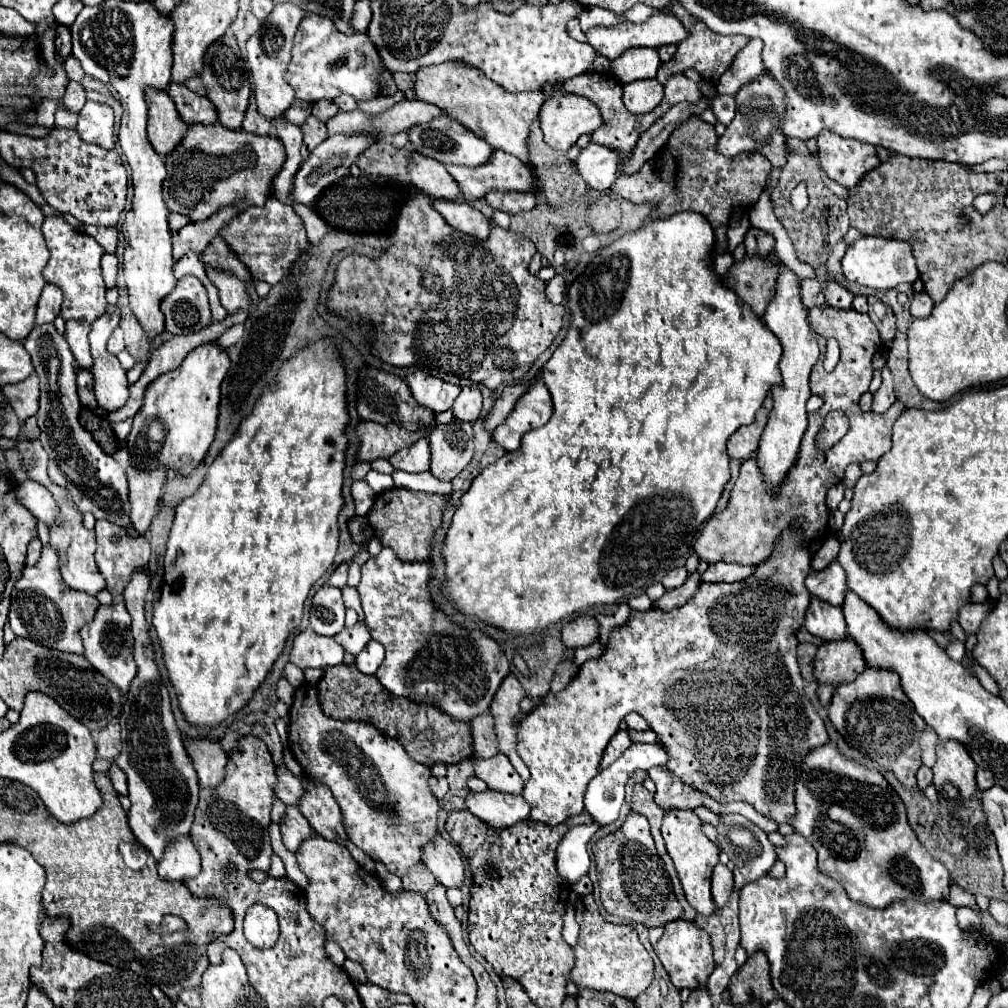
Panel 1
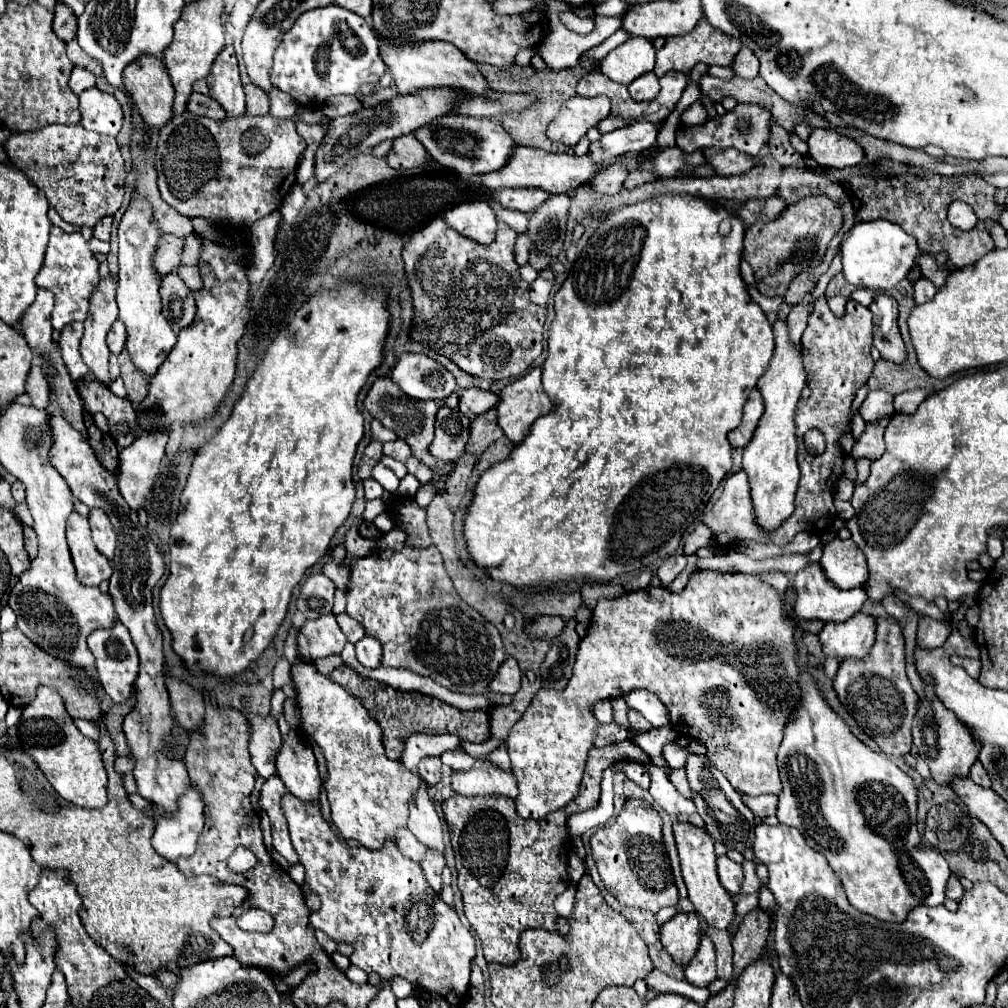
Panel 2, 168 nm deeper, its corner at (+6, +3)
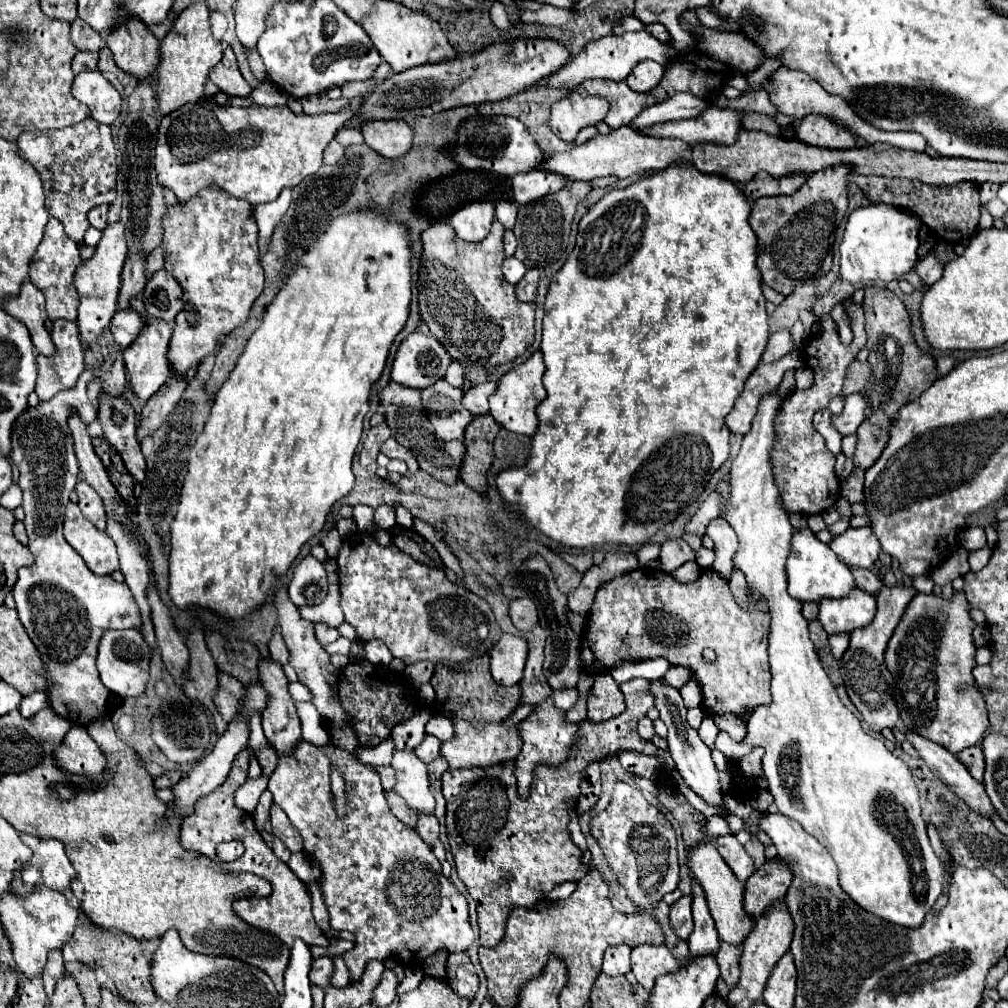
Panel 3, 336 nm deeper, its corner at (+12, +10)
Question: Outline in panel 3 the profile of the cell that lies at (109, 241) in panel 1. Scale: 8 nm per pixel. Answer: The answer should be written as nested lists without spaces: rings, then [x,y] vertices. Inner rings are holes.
[[[97,205],[89,211],[89,223],[95,227],[95,229],[103,229],[107,225],[107,205]]]

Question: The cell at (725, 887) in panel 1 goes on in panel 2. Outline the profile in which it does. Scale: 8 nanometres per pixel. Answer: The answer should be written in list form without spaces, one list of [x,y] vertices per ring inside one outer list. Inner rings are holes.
[[[719,856],[719,858],[717,858],[717,874],[719,874],[719,882],[723,884],[723,888],[725,888],[729,894],[737,894],[737,892],[739,892],[741,878],[743,878],[741,864],[735,864],[735,862],[729,860],[727,856]]]

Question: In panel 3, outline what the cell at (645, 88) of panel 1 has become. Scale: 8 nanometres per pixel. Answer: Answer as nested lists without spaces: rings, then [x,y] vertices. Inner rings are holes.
[[[641,61],[631,73],[629,77],[625,79],[627,85],[633,89],[633,91],[639,91],[639,93],[647,93],[651,91],[663,77],[665,73],[665,65],[661,63],[655,63],[655,61]]]

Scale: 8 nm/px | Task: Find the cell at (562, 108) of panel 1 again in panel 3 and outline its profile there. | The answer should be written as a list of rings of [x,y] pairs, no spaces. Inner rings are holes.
[[[573,91],[569,97],[553,103],[549,127],[559,139],[573,143],[577,133],[583,127],[597,125],[599,121],[605,119],[607,111],[609,111],[607,99],[595,97],[589,93],[581,95],[577,91]]]

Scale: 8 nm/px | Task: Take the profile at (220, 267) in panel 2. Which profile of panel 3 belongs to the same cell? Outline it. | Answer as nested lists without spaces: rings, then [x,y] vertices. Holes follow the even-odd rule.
[[[205,187],[205,189],[199,191],[199,195],[195,195],[189,201],[177,201],[177,205],[167,205],[167,213],[165,213],[165,219],[163,219],[161,227],[163,227],[161,247],[165,249],[165,259],[167,259],[165,261],[165,271],[169,271],[177,279],[177,283],[183,289],[183,299],[185,299],[185,307],[175,317],[175,329],[173,329],[173,337],[171,337],[171,345],[169,345],[169,361],[171,361],[171,367],[177,375],[187,375],[189,369],[195,369],[209,353],[213,353],[219,347],[217,341],[215,341],[219,333],[231,333],[233,329],[237,329],[239,325],[245,323],[245,319],[249,317],[249,309],[251,309],[253,301],[263,291],[263,267],[259,263],[259,247],[257,247],[257,223],[253,219],[253,205],[251,203],[245,203],[245,199],[231,199],[219,187]]]

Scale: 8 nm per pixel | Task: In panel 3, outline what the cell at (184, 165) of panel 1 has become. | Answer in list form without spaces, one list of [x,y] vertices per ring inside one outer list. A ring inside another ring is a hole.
[[[367,95],[353,97],[347,107],[337,113],[323,115],[295,115],[287,105],[281,107],[233,107],[233,105],[217,105],[209,99],[199,99],[197,103],[187,103],[181,109],[163,117],[157,133],[155,147],[155,169],[157,179],[163,187],[169,187],[177,199],[185,201],[191,195],[197,195],[203,187],[219,185],[229,195],[247,199],[251,205],[267,203],[277,199],[277,195],[285,187],[295,187],[305,177],[317,173],[323,165],[323,151],[335,137],[341,127],[347,127],[349,121],[361,109],[361,103]]]

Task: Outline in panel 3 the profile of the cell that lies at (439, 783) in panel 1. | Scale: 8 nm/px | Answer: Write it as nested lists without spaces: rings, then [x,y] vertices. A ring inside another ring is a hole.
[[[427,735],[423,739],[423,743],[415,747],[415,753],[423,763],[431,763],[439,755],[439,749],[441,749],[441,741],[437,737],[433,737],[433,735]]]

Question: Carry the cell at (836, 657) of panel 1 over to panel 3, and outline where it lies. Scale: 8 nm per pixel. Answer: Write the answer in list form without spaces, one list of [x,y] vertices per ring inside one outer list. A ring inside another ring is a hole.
[[[849,591],[845,599],[821,599],[819,603],[819,621],[829,635],[833,633],[851,633],[865,623],[871,623],[875,617],[875,595],[861,591]]]

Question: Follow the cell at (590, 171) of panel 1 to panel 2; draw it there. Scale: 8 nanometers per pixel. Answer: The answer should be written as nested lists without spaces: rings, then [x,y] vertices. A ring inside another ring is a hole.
[[[637,122],[635,126],[623,126],[609,134],[603,134],[597,142],[591,142],[589,154],[595,158],[595,166],[603,166],[603,162],[611,162],[621,154],[637,154],[651,146],[655,146],[655,136],[659,132],[659,124]]]

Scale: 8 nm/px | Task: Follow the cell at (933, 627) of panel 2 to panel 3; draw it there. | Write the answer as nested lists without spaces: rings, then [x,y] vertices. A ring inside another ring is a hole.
[[[953,591],[951,599],[917,593],[907,605],[885,651],[885,665],[895,679],[893,701],[897,703],[901,721],[955,755],[977,745],[989,727],[985,699],[977,695],[977,683],[971,673],[977,647],[973,641],[975,621],[969,609],[971,605],[965,599],[965,591]],[[913,627],[933,627],[933,655],[925,655],[925,651],[917,651],[917,647],[909,643]]]

